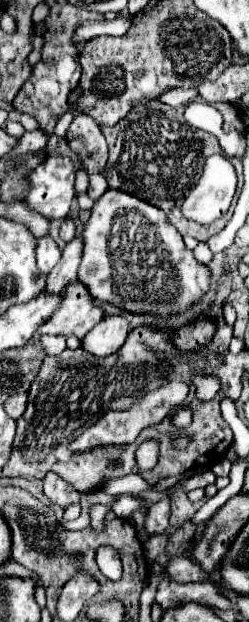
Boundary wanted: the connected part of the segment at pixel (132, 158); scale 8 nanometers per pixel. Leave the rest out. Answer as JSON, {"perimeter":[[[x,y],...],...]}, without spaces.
{"perimeter":[[[141,102],[135,106],[139,110],[137,116],[129,114],[115,126],[101,126],[105,140],[109,144],[109,160],[107,160],[107,182],[109,188],[125,190],[157,208],[161,208],[171,224],[179,230],[181,236],[193,236],[205,242],[209,236],[223,230],[223,226],[231,218],[231,210],[215,220],[209,226],[201,226],[181,214],[181,204],[187,196],[187,190],[197,184],[203,162],[213,154],[223,154],[219,140],[203,130],[189,128],[183,118],[183,106],[171,108],[163,102]]]}

